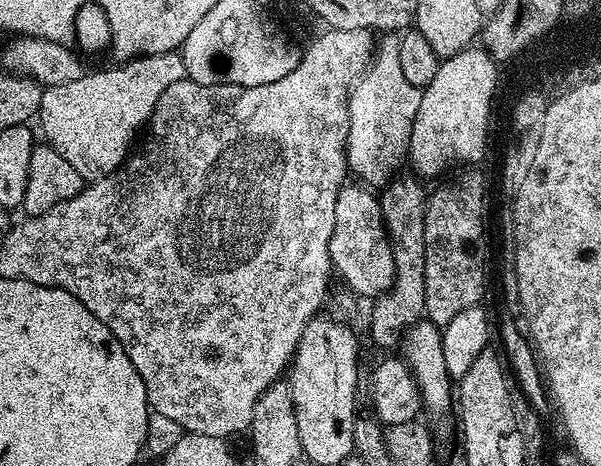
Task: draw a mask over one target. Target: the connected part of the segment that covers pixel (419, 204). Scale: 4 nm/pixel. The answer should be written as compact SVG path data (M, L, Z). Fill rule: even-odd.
M413 175L391 179L380 192L382 205L382 221L386 223L386 235L389 236L394 249L394 286L389 292L383 292L373 301L374 309L370 312L370 336L382 348L390 348L394 343L403 339L409 325L423 319L424 306L424 214L426 213L427 189L417 184L419 181Z

